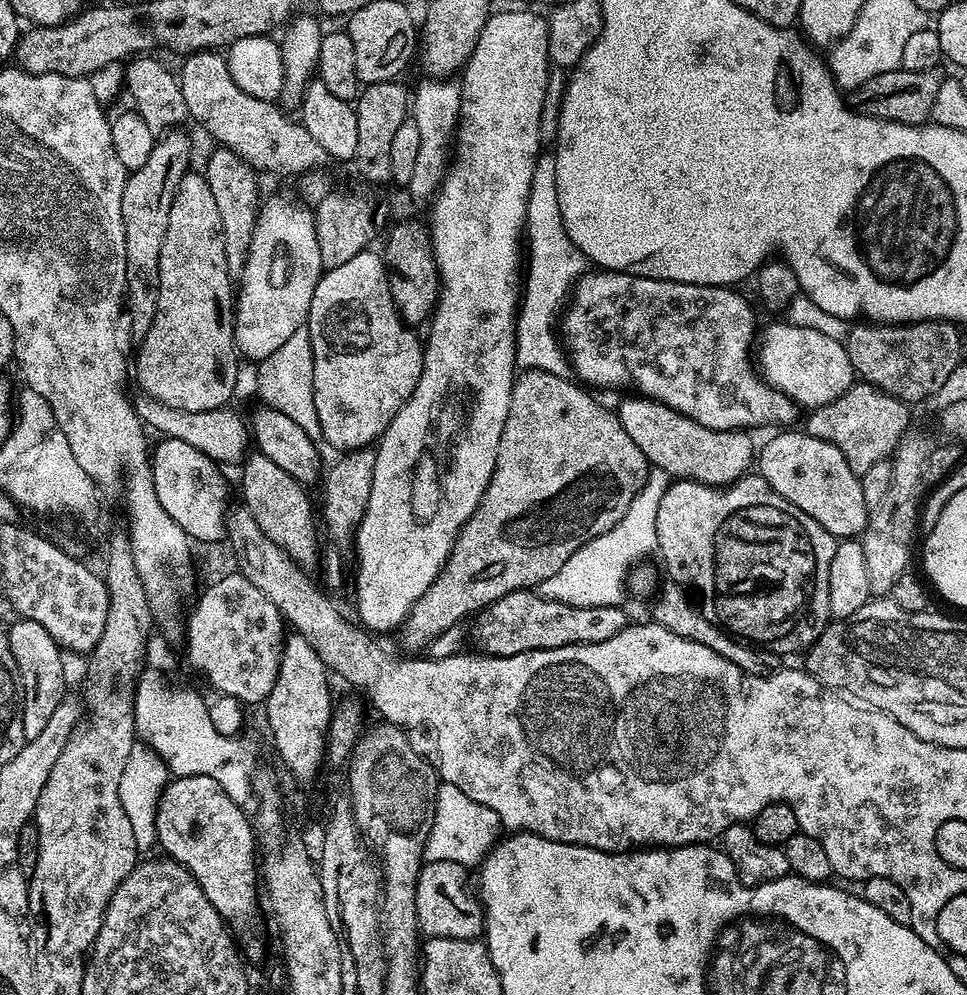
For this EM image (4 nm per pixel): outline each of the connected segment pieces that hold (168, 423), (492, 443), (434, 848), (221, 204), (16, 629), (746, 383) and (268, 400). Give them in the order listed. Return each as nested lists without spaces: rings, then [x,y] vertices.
[[[141,395],[139,399],[135,401],[136,413],[141,424],[147,426],[151,431],[153,428],[156,432],[164,432],[160,434],[165,437],[190,442],[190,446],[194,446],[194,450],[202,450],[202,454],[206,454],[211,460],[215,460],[221,465],[236,463],[239,465],[245,459],[250,448],[250,428],[245,417],[243,420],[238,413],[231,412],[231,407],[225,406],[188,413],[166,406],[146,395]]]
[[[496,12],[489,15],[486,26],[482,26],[482,34],[472,51],[472,57],[462,69],[460,84],[460,127],[456,129],[454,155],[448,165],[448,173],[440,183],[434,199],[431,201],[432,213],[426,219],[428,235],[432,238],[432,253],[436,259],[436,269],[440,271],[440,298],[436,301],[436,311],[430,317],[427,329],[428,340],[424,344],[424,365],[418,378],[418,386],[414,386],[414,394],[394,414],[390,426],[380,435],[375,445],[376,461],[374,462],[374,478],[370,486],[370,498],[366,502],[366,514],[362,514],[354,533],[354,553],[356,552],[356,612],[360,615],[359,623],[369,633],[388,632],[399,629],[410,614],[414,602],[430,590],[436,581],[445,562],[450,558],[456,539],[460,537],[464,524],[474,514],[484,497],[486,486],[496,469],[498,442],[502,438],[502,426],[506,426],[506,414],[510,414],[510,398],[512,397],[512,381],[517,375],[516,367],[516,313],[518,311],[518,276],[516,280],[516,263],[522,260],[522,237],[524,219],[526,218],[526,202],[530,198],[530,186],[534,178],[536,162],[542,155],[539,120],[542,118],[543,99],[546,96],[549,70],[548,56],[548,21],[536,12]]]
[[[441,783],[436,789],[434,822],[424,847],[424,860],[445,860],[465,866],[476,866],[501,836],[500,819],[498,814],[494,814],[494,810],[490,810],[490,806],[482,806],[482,802],[466,798],[466,794],[458,790],[458,786]]]
[[[217,147],[216,153],[208,160],[208,169],[202,175],[210,182],[210,191],[214,194],[214,203],[218,206],[218,214],[222,214],[222,234],[226,246],[226,266],[229,273],[238,274],[250,250],[250,238],[254,238],[256,215],[260,212],[262,196],[260,184],[256,181],[257,169],[251,168],[238,154],[229,148]]]
[[[23,618],[14,619],[12,625],[6,628],[10,642],[10,654],[14,654],[14,662],[18,666],[18,674],[22,678],[24,687],[24,705],[22,706],[22,730],[25,741],[38,738],[54,715],[61,700],[66,696],[66,685],[62,678],[62,648],[56,644],[54,638],[46,632],[44,626],[38,622]]]
[[[589,270],[576,281],[562,312],[562,344],[571,371],[577,372],[585,385],[593,384],[588,385],[593,389],[628,388],[633,384],[639,395],[658,400],[714,430],[753,430],[759,424],[795,425],[796,403],[769,386],[758,375],[753,357],[748,357],[758,336],[756,312],[751,302],[736,291],[735,287],[719,284],[687,284],[631,276],[628,272]]]
[[[307,327],[294,330],[274,354],[259,361],[256,372],[256,392],[261,396],[263,407],[286,414],[314,441],[323,441],[322,426],[318,422],[318,409],[314,406],[314,350],[310,346]]]

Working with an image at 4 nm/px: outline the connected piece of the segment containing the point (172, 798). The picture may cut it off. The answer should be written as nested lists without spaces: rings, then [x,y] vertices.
[[[178,776],[169,779],[160,796],[156,811],[156,844],[164,847],[163,855],[177,860],[182,867],[202,886],[202,892],[218,910],[218,914],[233,933],[252,932],[260,916],[260,904],[256,901],[256,880],[258,884],[258,841],[253,821],[244,813],[245,809],[214,782],[205,776]]]

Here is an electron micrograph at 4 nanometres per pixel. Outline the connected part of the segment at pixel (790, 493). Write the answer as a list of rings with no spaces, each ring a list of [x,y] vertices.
[[[780,430],[758,452],[758,472],[786,502],[810,514],[818,526],[837,538],[856,538],[867,525],[870,505],[862,498],[860,477],[846,466],[846,458],[830,442],[809,436],[807,431]]]

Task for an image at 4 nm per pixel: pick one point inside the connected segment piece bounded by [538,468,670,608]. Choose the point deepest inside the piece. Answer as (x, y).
(597, 574)

